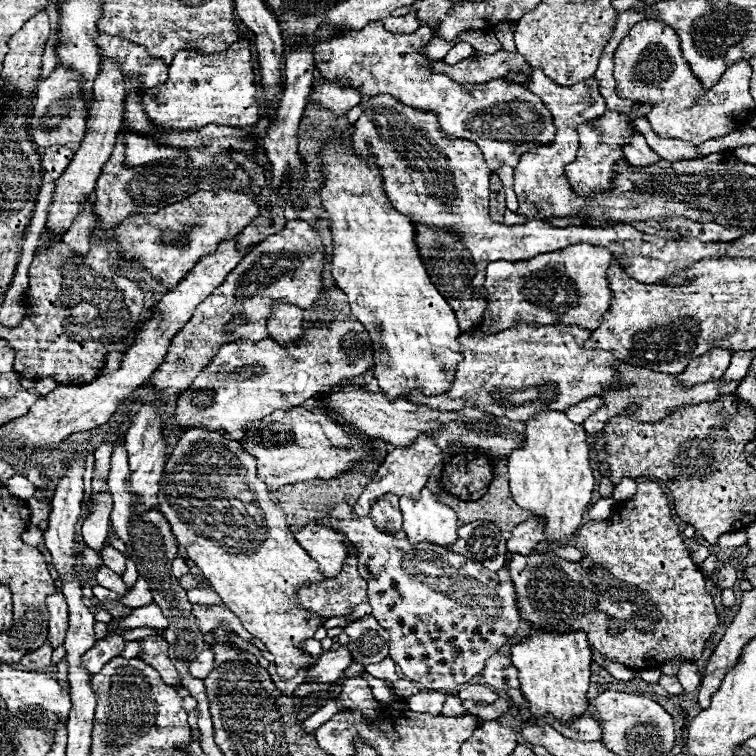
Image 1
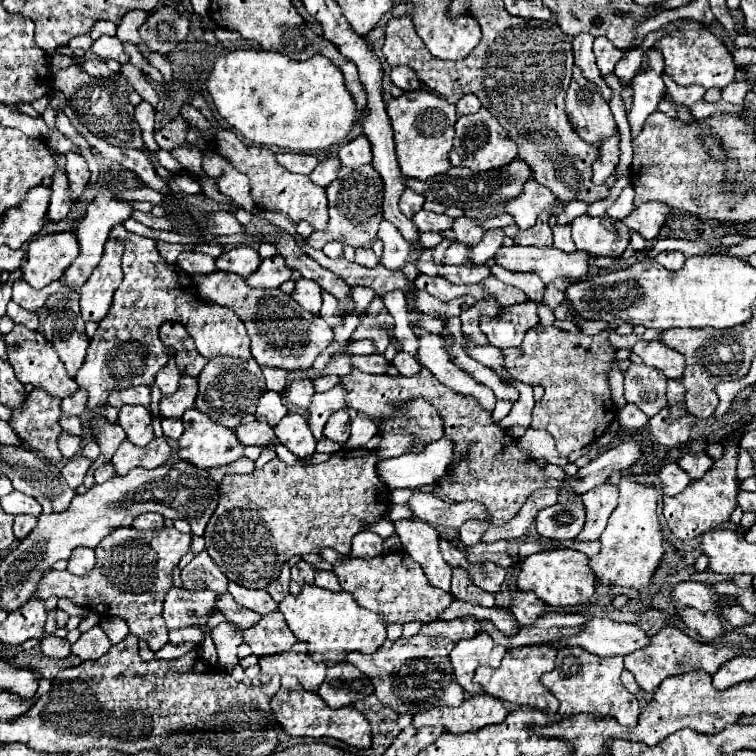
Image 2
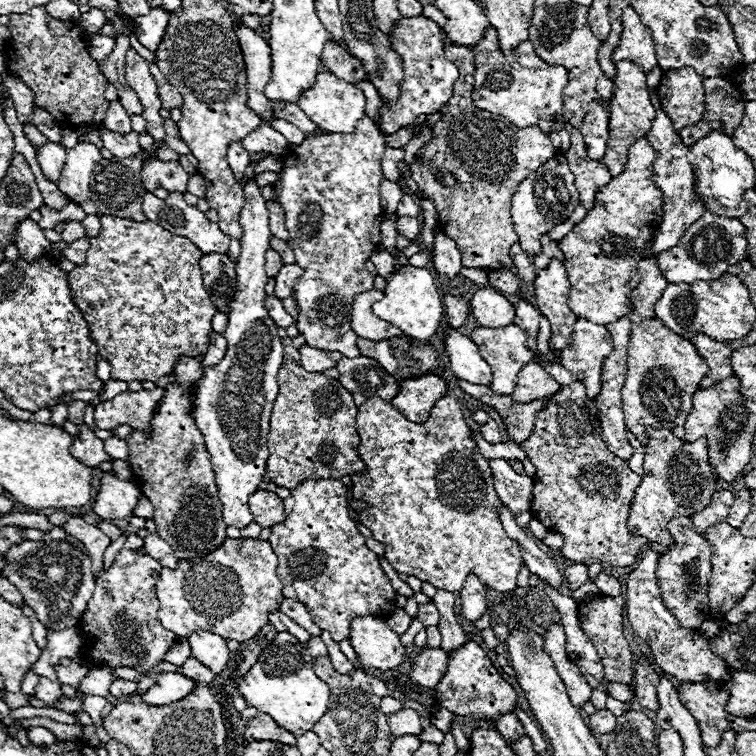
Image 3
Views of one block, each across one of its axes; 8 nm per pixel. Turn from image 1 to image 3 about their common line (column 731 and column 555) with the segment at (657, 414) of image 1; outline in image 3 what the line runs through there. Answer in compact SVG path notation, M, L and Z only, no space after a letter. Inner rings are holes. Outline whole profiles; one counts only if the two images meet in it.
M528 362L516 378L516 390L512 392L512 400L532 402L538 398L550 398L560 388L562 386L556 380L552 380L544 366L540 366L538 362Z

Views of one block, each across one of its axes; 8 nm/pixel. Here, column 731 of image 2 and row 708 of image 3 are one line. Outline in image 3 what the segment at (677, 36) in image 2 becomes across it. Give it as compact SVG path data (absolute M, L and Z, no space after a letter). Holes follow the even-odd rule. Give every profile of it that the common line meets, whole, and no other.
M76 692L76 696L74 698L66 698L64 694L58 698L58 702L56 702L56 710L62 710L62 712L66 712L66 714L70 714L70 716L74 716L76 712L80 712L82 710L82 706L84 706L84 694L82 692Z

